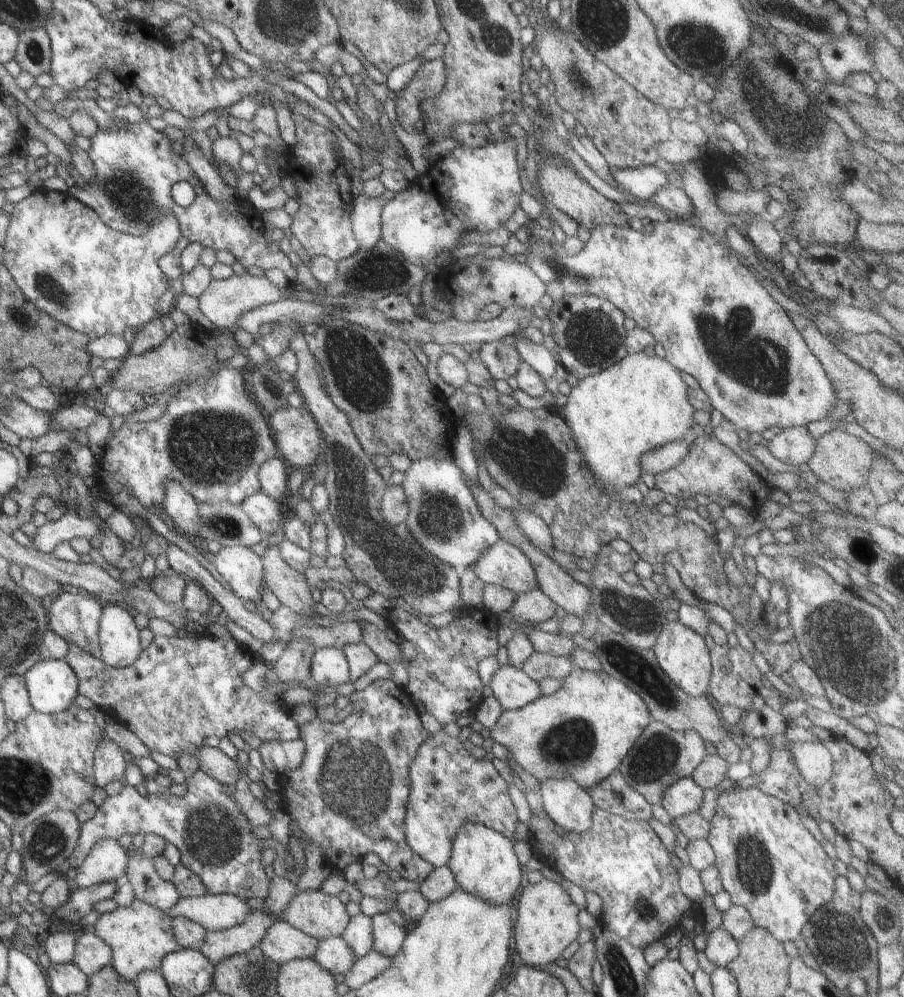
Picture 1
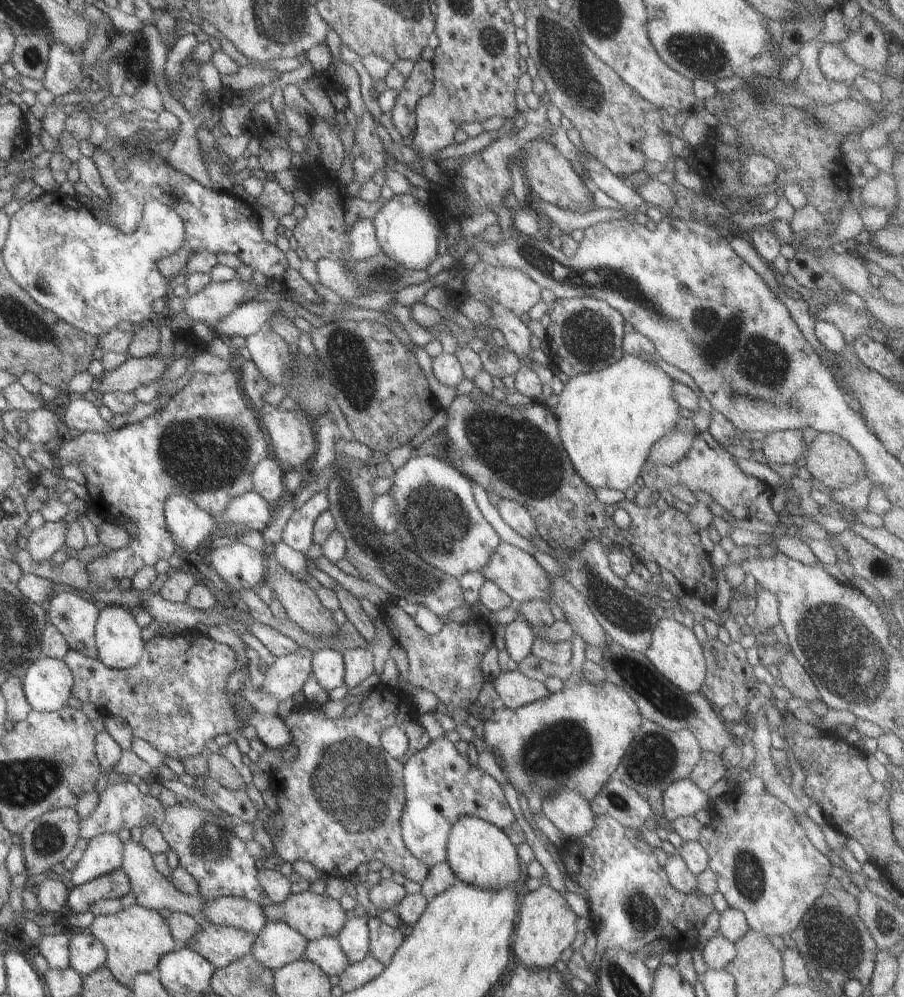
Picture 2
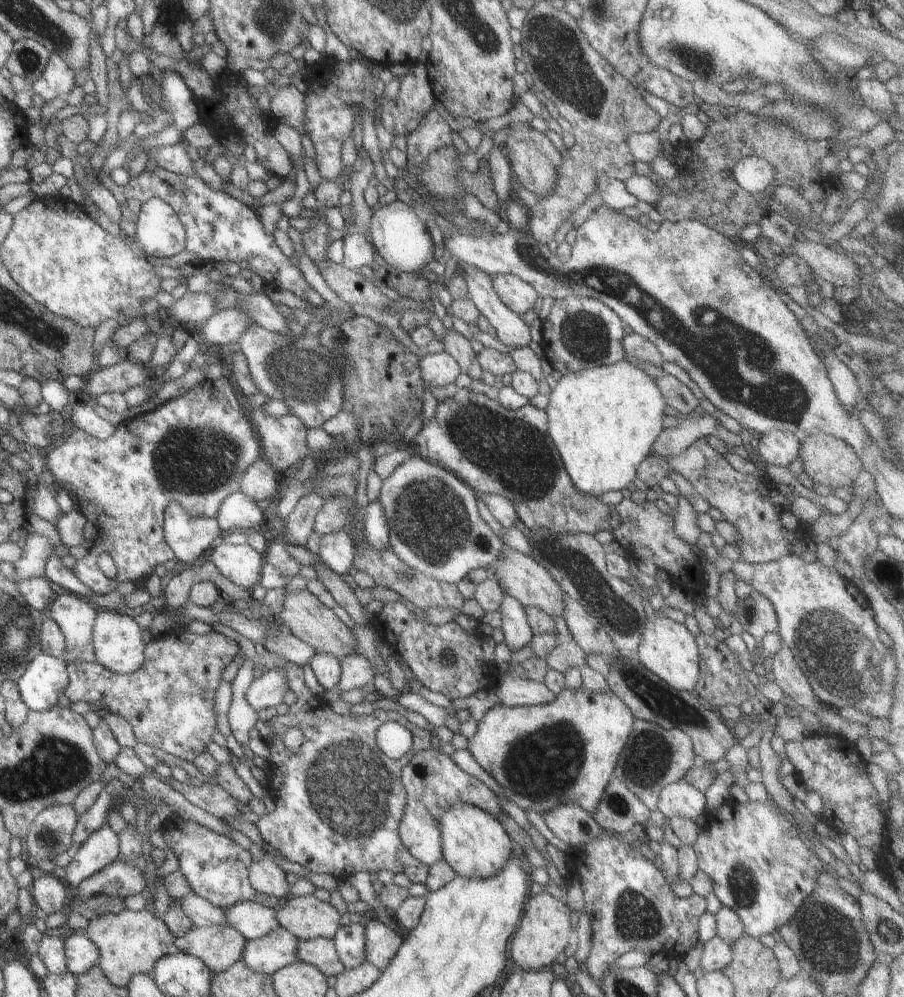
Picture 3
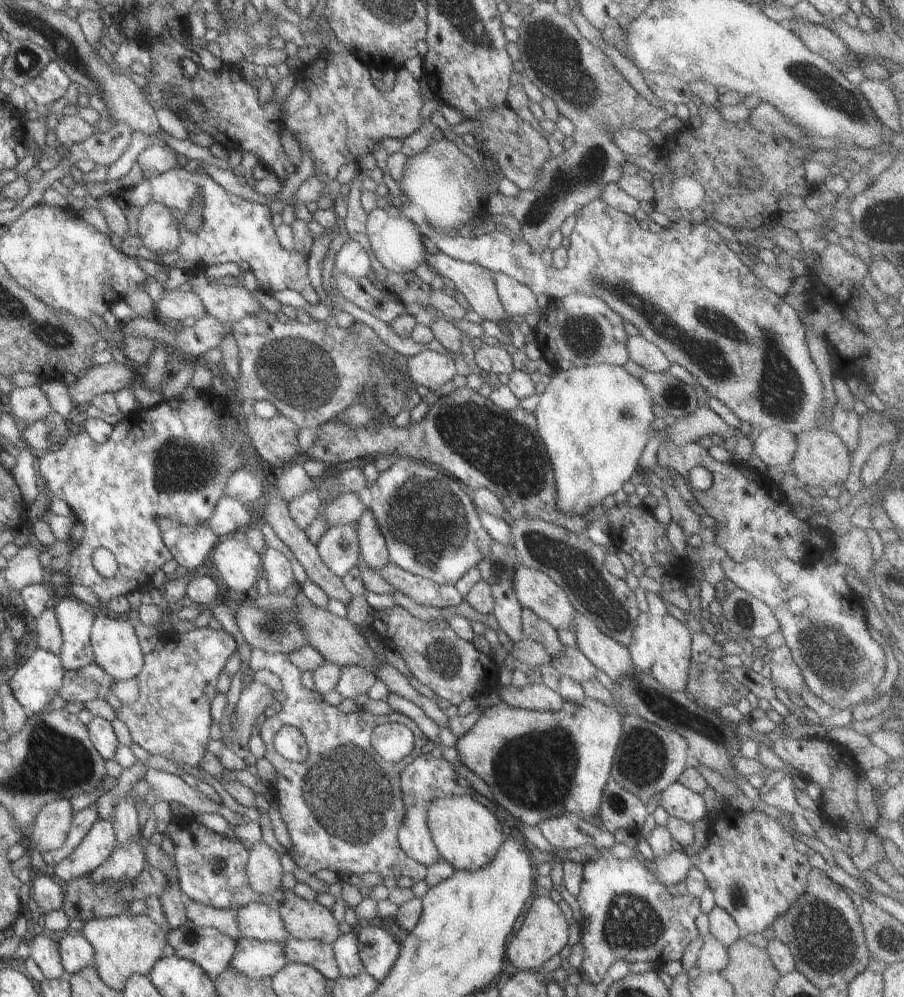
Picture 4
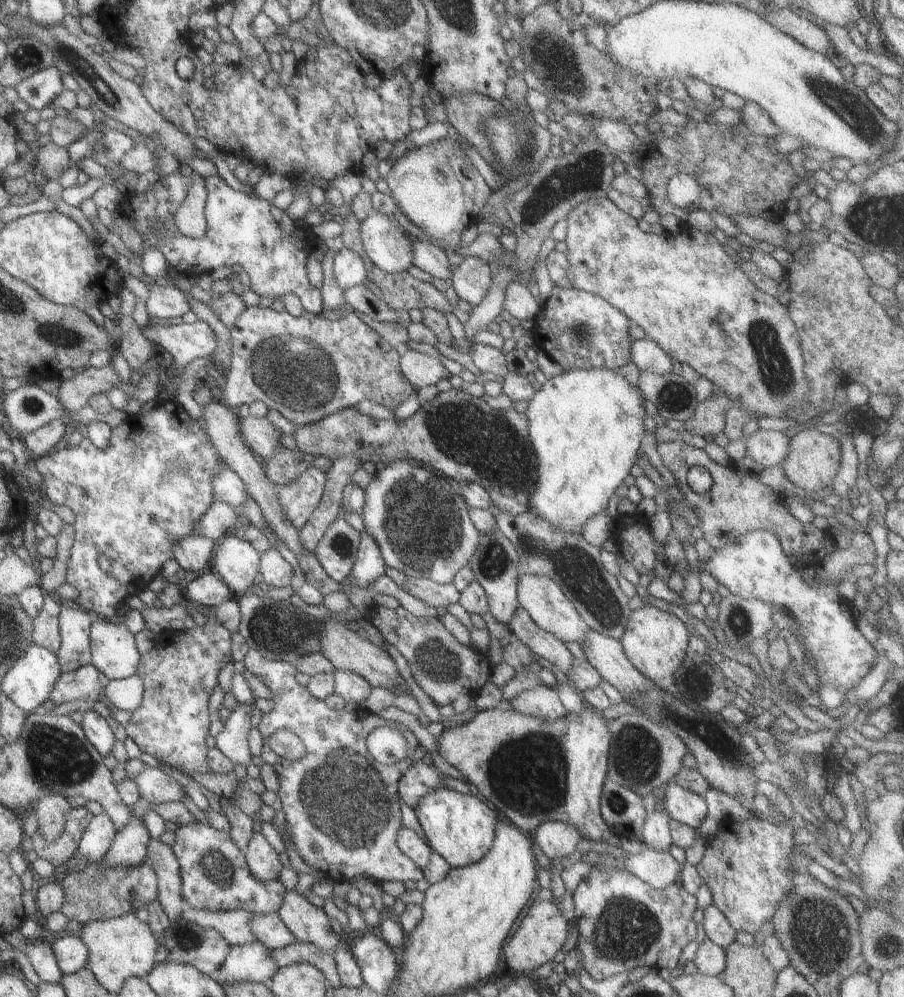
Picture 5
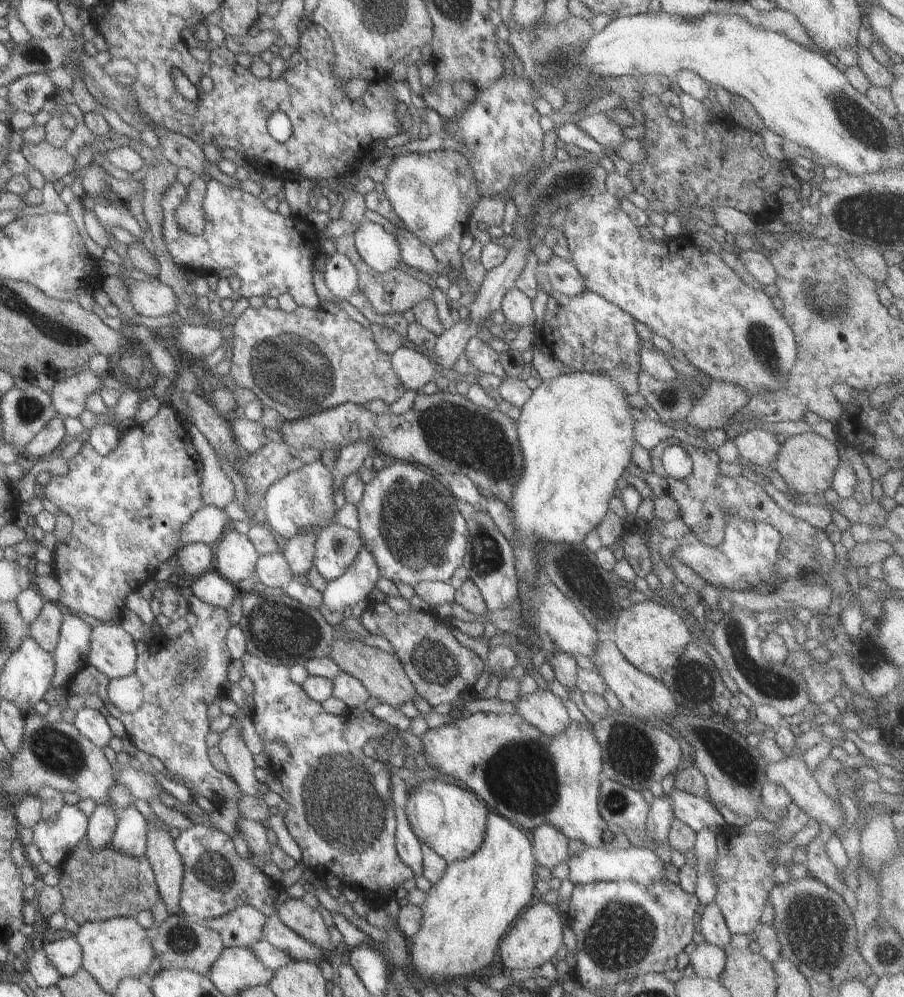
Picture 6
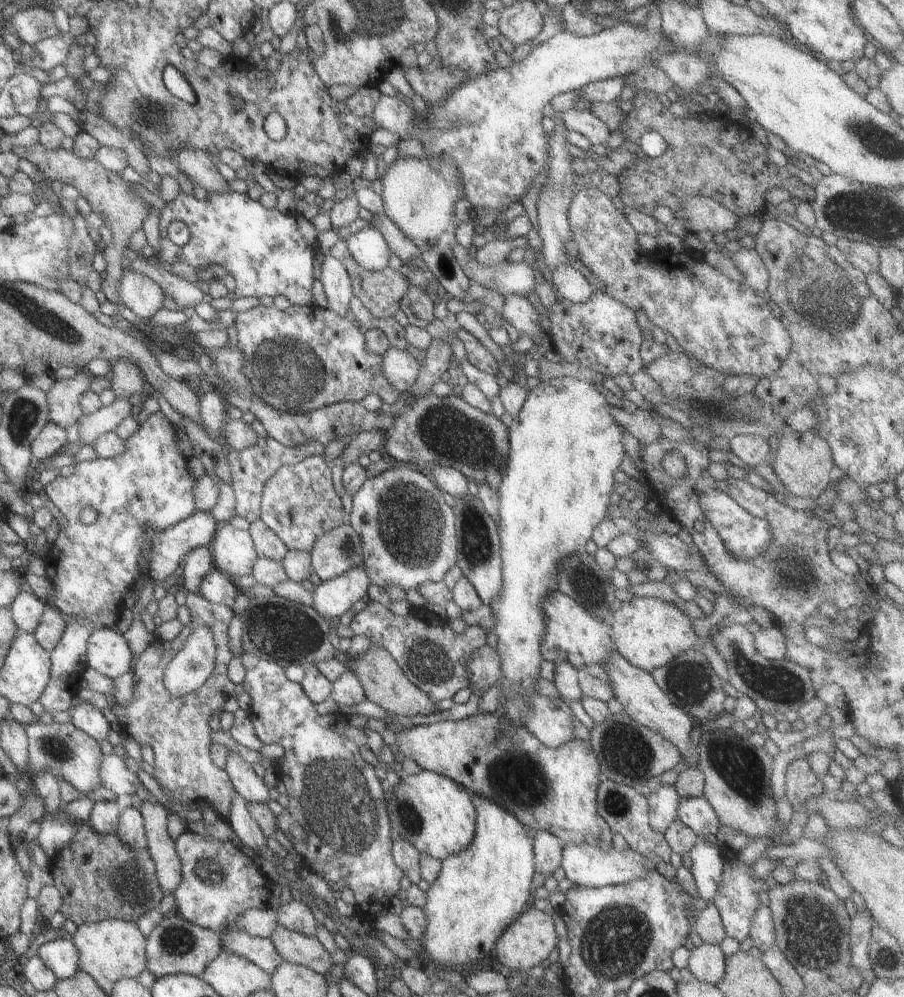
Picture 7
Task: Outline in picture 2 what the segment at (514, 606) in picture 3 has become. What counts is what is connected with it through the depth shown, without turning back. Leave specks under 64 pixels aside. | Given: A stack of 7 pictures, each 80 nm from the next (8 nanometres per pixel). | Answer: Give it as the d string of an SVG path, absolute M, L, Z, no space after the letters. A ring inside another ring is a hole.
M514 610L516 618L503 626L505 652L513 662L519 663L525 656L531 653L531 644L535 634L531 632L531 626Z

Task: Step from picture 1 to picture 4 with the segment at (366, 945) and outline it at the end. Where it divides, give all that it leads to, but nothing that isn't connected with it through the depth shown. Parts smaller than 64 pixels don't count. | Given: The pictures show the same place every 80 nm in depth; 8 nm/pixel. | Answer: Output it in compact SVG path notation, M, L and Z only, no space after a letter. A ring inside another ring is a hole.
M353 930L339 934L330 946L339 976L351 978L363 971L361 960L357 956L357 950L359 950L357 948L357 934Z

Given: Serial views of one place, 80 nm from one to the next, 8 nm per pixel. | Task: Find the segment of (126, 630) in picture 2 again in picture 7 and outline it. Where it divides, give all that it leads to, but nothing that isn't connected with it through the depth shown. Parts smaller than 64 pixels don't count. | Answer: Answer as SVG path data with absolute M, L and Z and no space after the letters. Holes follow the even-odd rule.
M113 627L92 631L87 638L84 656L87 669L111 679L128 672L134 661L127 642Z

